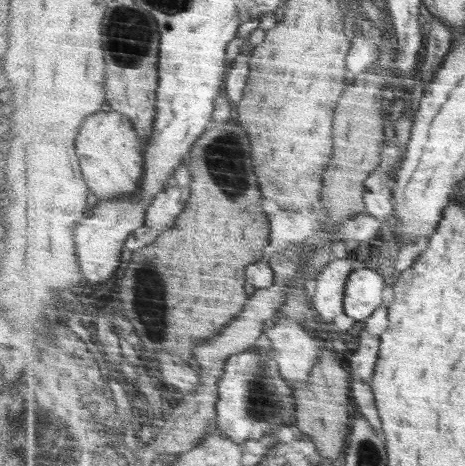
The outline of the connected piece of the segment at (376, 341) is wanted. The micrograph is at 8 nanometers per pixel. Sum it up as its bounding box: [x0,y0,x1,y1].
[351,326,382,385]

